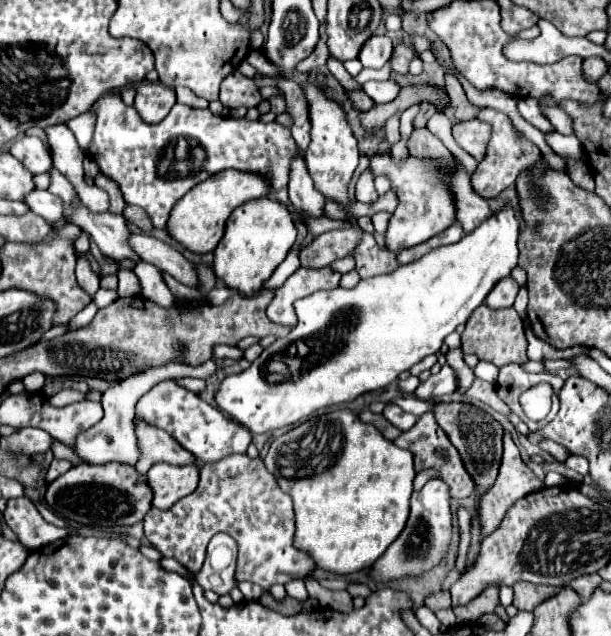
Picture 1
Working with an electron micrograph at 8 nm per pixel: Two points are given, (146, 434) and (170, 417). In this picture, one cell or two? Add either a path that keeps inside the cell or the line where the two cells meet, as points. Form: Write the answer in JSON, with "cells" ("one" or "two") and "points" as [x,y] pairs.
{"cells":"two","points":[[136,416],[145,420],[148,424],[170,433],[179,442],[179,445],[182,445],[195,456],[198,462]]}

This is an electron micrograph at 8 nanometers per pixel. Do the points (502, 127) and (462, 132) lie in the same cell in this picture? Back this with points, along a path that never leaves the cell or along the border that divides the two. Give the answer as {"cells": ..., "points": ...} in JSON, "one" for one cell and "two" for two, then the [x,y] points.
{"cells":"two","points":[[478,118],[481,121],[490,123],[492,127],[492,133],[490,134],[490,139],[486,146],[485,156],[482,158],[481,162],[478,162]]}

